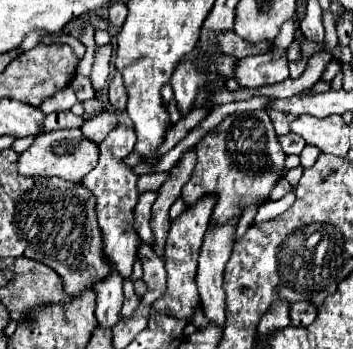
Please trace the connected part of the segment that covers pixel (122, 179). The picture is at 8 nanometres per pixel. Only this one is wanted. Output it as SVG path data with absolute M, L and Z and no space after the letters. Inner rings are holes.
M117 126L101 144L101 156L99 156L99 164L83 178L81 184L85 184L97 198L97 218L99 218L99 228L103 232L103 250L107 254L107 258L115 264L115 268L121 272L121 276L125 278L123 284L123 292L125 292L125 300L121 306L121 316L129 316L133 314L133 310L139 304L139 296L133 292L133 282L129 280L131 268L137 260L137 248L139 248L139 234L135 230L135 216L133 210L137 206L139 200L139 190L137 190L137 180L139 174L133 172L131 166L127 166L123 160L133 152L137 142L137 136L131 128L125 126Z

